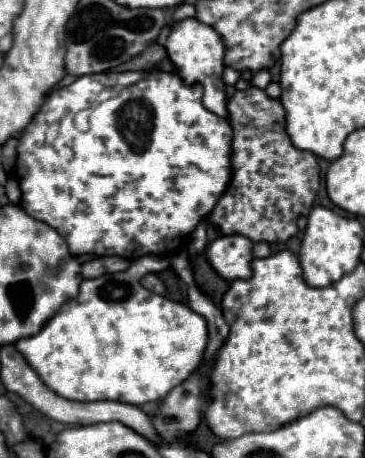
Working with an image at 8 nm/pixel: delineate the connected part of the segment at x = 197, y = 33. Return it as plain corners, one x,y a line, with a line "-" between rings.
185,19
181,23
177,23
165,43
167,55
173,61
177,73
181,75
181,79
185,79
185,83
197,83
203,87
203,105
213,111
215,115
227,117
227,107
225,107
225,83
223,83
223,55
225,55
225,47
223,41
219,37
219,33
197,21
197,19

